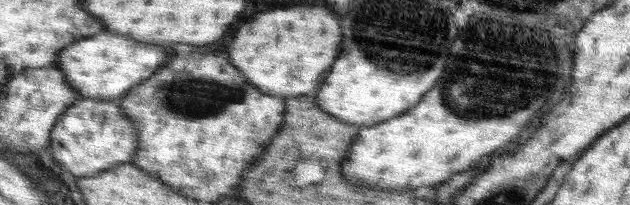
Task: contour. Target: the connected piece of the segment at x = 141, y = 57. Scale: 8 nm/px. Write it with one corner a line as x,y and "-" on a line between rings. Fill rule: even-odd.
106,30
104,34
96,34
68,44
60,50
60,56
54,65
64,73
70,87
74,87
80,98
96,98
116,100
121,98
132,86
138,86
146,78
150,78
158,68
172,60
176,44
156,45
136,41
128,35

